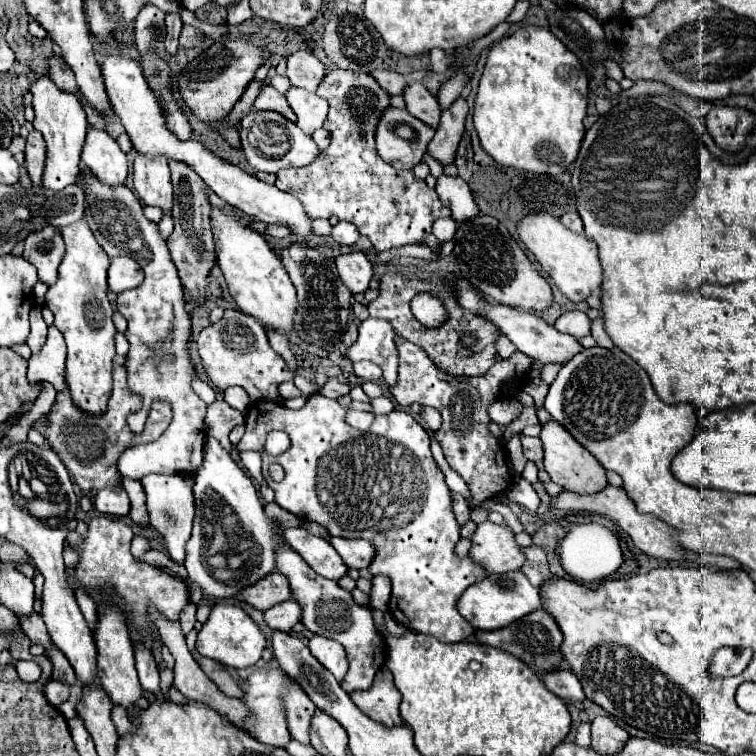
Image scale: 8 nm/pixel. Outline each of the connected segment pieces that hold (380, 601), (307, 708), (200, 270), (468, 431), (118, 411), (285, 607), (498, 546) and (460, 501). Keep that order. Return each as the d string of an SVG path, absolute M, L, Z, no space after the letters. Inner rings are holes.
M374 576L372 578L372 592L370 592L370 606L374 610L386 612L390 598L390 580L388 576Z
M290 678L290 688L284 696L286 702L286 716L288 716L288 730L294 740L308 744L308 732L310 732L310 716L314 714L314 702L308 698L308 694L302 690L302 686L296 684L296 680Z
M170 160L170 172L172 172L172 186L174 186L174 212L172 212L174 232L168 238L168 250L178 270L178 278L186 290L186 298L192 300L196 306L202 306L206 300L208 274L216 264L214 240L212 240L212 230L210 230L212 206L204 192L206 184L190 166Z
M400 336L394 338L394 344L398 350L398 380L394 386L390 386L390 392L400 406L412 406L414 402L418 402L436 408L442 414L442 426L434 434L434 438L442 446L442 452L452 470L456 470L464 478L468 490L472 492L470 506L476 508L484 500L490 500L498 492L504 492L512 482L512 474L506 462L506 450L488 430L490 416L486 410L492 402L498 400L498 396L502 398L502 386L510 380L522 378L534 364L534 360L528 360L528 356L516 352L512 358L496 362L484 376L456 378L436 368L426 352L416 344Z
M114 364L114 388L112 388L106 414L90 416L78 410L70 400L70 392L56 396L56 404L52 412L46 416L46 424L40 430L44 438L50 442L52 450L62 458L70 476L76 480L76 484L82 490L102 490L108 486L118 486L122 482L122 476L116 468L118 458L128 446L140 442L140 436L130 432L126 424L126 416L130 412L138 412L140 404L142 400L138 400L138 396L132 396L128 392L126 370L124 366L118 364Z
M286 600L282 604L272 606L270 610L264 612L264 622L270 630L280 630L280 632L290 632L296 622L300 622L300 608L296 600Z
M484 522L476 528L470 542L472 546L468 558L480 564L486 574L504 574L518 570L526 560L514 540L514 532L506 526Z
M454 494L454 496L452 496L452 510L454 510L454 516L456 516L456 520L458 520L460 526L464 526L464 524L470 520L468 502L466 502L460 494Z

